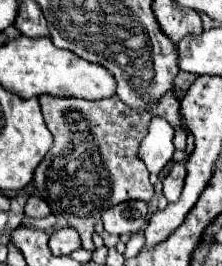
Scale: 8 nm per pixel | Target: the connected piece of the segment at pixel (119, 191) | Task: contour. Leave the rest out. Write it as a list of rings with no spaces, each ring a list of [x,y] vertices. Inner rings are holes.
[[[172,90],[150,104],[148,110],[130,108],[120,102],[118,96],[96,102],[54,96],[40,96],[38,100],[46,126],[54,136],[54,146],[46,152],[44,160],[34,172],[36,188],[52,212],[66,218],[68,226],[78,230],[82,248],[94,250],[94,224],[102,218],[104,210],[128,200],[150,202],[154,198],[150,172],[140,160],[138,150],[148,134],[150,120],[156,116],[166,118],[172,128],[188,134],[188,130],[182,126],[180,102]]]

